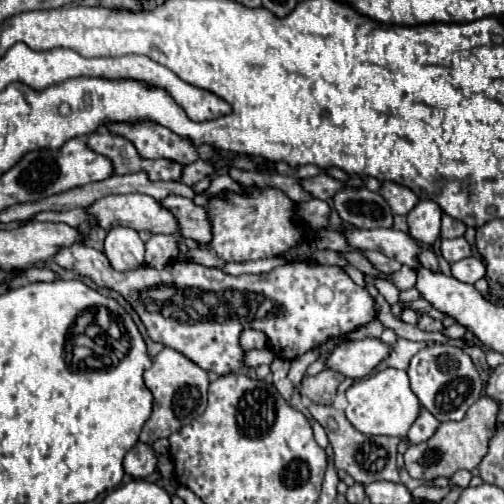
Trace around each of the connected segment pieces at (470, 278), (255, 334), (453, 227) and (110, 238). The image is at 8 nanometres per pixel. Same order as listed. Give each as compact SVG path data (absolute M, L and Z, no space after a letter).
M470 256L452 264L452 276L460 282L474 284L480 278L486 278L486 266L478 256Z
M244 330L242 336L240 336L240 344L242 344L242 350L248 352L248 350L262 350L266 348L266 334L264 332L258 332L258 330Z
M442 216L442 238L458 238L464 236L466 232L466 224L462 224L460 220L454 220L452 216Z
M116 226L104 240L104 254L114 270L126 272L144 264L144 242L136 230Z

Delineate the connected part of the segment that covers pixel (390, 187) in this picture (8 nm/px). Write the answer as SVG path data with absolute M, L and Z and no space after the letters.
M382 182L380 194L386 198L386 202L390 204L394 214L408 214L410 208L414 208L414 204L418 204L418 196L414 192L410 192L410 188L400 186L396 182Z

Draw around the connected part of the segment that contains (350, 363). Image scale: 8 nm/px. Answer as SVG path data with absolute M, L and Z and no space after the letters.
M362 338L362 340L346 342L332 350L328 368L358 380L368 376L382 360L390 356L390 352L392 346L382 342L380 338Z

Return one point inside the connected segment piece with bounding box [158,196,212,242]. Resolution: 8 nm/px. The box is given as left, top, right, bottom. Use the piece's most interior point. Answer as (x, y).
(192, 223)

